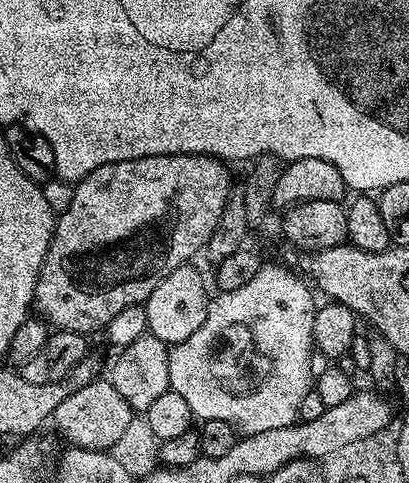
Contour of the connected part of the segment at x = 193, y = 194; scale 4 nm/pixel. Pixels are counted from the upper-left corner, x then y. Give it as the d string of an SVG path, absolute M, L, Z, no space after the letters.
M154 155L153 157L141 157L140 159L130 159L129 161L117 161L109 165L101 165L93 169L74 184L73 202L69 209L58 212L55 220L55 236L51 238L51 244L47 250L47 256L43 262L43 268L39 270L39 280L35 286L34 310L52 328L61 331L81 331L92 333L91 331L102 332L121 313L121 309L129 309L146 304L148 297L173 273L173 269L186 267L192 262L195 254L202 252L210 241L211 234L218 228L222 217L222 210L225 209L226 201L233 192L231 186L231 175L227 172L228 164L220 161L213 155Z

